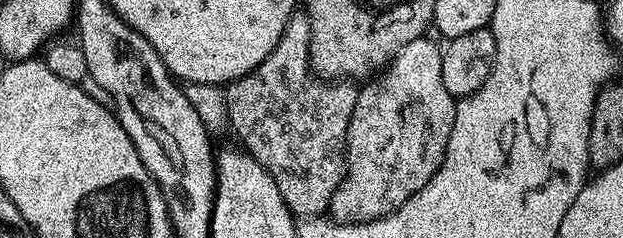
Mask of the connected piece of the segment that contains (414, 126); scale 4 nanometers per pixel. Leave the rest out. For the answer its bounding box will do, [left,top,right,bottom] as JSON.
[329,36,456,222]

